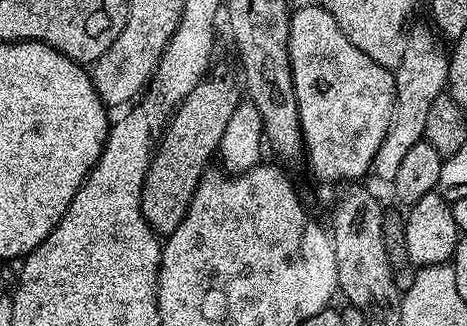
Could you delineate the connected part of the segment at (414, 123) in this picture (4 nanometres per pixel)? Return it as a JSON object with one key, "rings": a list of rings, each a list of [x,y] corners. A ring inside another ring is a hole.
{"rings":[[[427,25],[420,26],[408,34],[406,52],[402,64],[394,71],[396,76],[396,107],[392,113],[392,126],[386,132],[382,144],[372,161],[371,177],[381,178],[384,184],[390,184],[398,176],[398,164],[406,157],[406,152],[414,148],[424,137],[426,116],[430,104],[442,93],[448,84],[448,58],[440,51],[441,39]]]}

